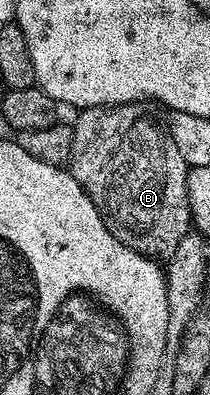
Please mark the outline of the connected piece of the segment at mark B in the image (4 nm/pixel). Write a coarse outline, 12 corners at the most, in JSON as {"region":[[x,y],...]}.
{"region":[[140,102],[88,106],[68,169],[151,260],[191,233],[188,167]]}

